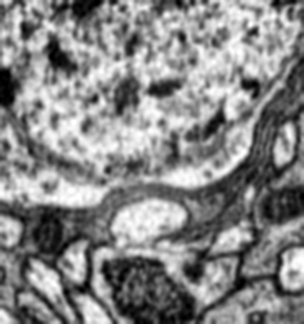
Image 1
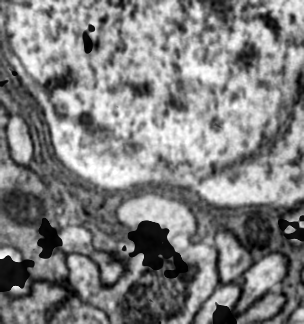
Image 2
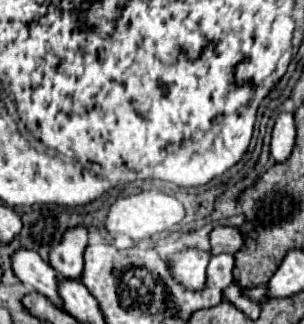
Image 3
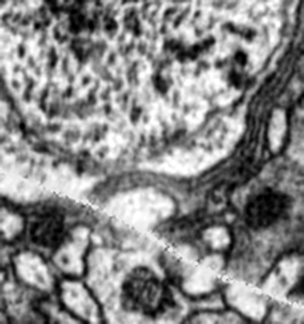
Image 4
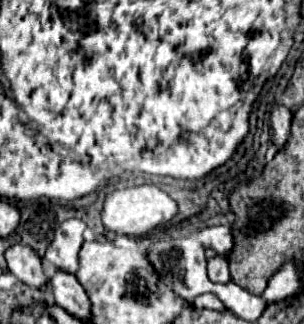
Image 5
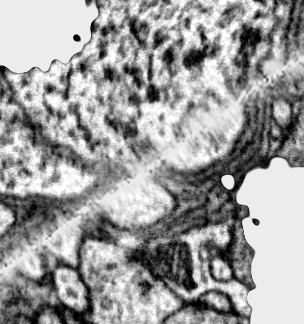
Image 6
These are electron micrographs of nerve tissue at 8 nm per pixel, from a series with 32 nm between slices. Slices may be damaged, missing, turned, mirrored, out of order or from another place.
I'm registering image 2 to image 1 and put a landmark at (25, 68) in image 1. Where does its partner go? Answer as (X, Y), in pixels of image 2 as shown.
(278, 68)

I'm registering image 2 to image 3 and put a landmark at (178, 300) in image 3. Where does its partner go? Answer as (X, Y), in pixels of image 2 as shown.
(125, 300)

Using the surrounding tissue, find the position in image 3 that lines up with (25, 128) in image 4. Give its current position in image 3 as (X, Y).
(29, 131)

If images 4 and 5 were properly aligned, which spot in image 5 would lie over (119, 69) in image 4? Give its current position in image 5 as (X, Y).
(123, 72)

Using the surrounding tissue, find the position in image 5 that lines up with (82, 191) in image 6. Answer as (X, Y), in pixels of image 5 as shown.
(84, 186)

